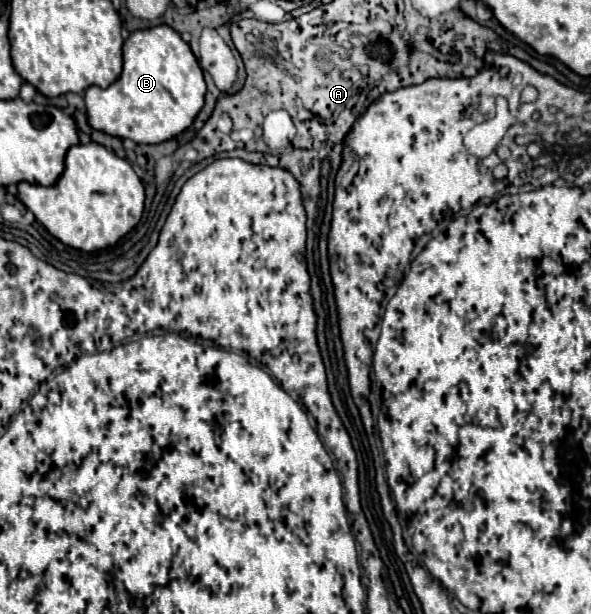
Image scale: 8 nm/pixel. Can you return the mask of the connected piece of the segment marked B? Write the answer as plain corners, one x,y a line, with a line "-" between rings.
162,24
148,30
132,32
124,42
124,70
120,78
108,88
90,86
84,92
84,102
88,124
94,130
102,130
118,138
128,138
134,140
136,144
158,144
184,132
194,122
196,114
204,106
204,94
206,94
204,76
190,46
180,38
176,30

